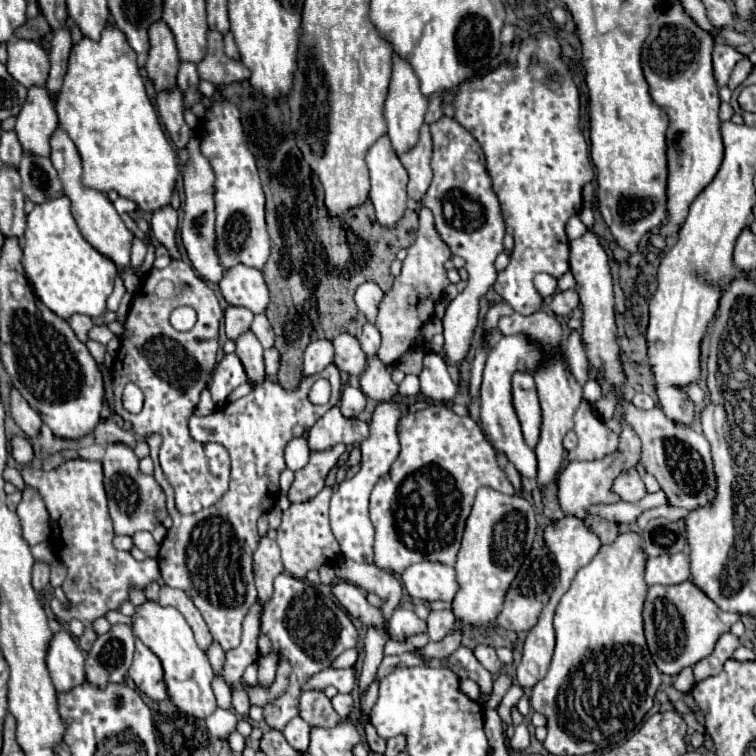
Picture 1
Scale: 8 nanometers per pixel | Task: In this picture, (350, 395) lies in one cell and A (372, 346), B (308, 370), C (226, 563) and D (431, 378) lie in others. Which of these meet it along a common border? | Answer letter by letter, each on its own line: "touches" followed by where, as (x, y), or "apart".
A: apart
B: apart
C: touches (341, 394)
D: apart

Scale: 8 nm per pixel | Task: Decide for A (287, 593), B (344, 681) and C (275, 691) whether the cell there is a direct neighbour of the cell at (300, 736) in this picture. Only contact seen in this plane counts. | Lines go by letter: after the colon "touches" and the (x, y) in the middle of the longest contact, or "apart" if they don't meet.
A: touches (290, 720)
B: apart
C: apart

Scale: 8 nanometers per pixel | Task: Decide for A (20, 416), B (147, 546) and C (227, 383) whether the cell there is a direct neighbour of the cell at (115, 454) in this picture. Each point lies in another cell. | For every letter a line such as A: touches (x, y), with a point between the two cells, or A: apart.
A: apart
B: touches (142, 531)
C: apart

